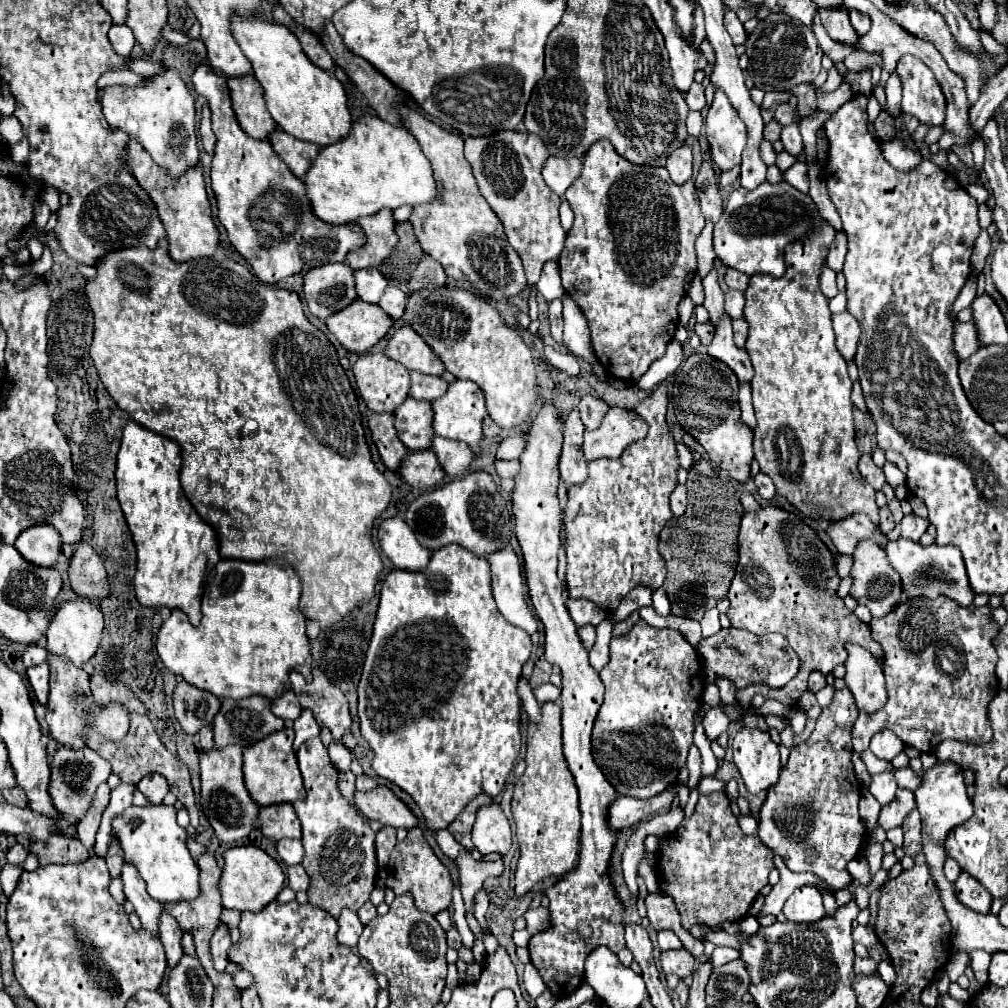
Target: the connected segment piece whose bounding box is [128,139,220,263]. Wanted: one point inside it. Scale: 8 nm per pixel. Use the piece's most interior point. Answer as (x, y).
(183, 204)

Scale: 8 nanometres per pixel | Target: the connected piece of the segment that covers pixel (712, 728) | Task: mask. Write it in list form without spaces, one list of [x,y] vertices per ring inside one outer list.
[[[718,705],[718,707],[712,707],[706,717],[704,717],[704,729],[706,729],[706,737],[712,741],[716,739],[718,735],[722,735],[730,725],[730,717],[724,713],[724,709]]]

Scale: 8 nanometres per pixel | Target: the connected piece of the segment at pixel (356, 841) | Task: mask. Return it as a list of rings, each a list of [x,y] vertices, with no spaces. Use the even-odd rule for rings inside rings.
[[[320,737],[302,743],[296,755],[304,777],[304,787],[308,793],[304,801],[294,803],[296,815],[302,823],[302,845],[306,851],[302,867],[312,879],[308,887],[308,903],[322,907],[332,917],[338,917],[342,907],[358,911],[368,901],[376,883],[378,865],[376,865],[374,831],[360,821],[356,809],[340,793],[338,771],[332,765],[328,749],[322,745]]]

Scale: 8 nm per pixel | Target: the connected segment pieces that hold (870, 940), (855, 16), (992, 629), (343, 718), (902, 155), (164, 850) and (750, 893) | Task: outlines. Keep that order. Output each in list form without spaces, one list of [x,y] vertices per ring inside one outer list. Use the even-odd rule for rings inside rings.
[[[858,925],[858,927],[852,931],[852,937],[854,937],[856,943],[861,943],[862,945],[866,945],[866,947],[872,947],[874,943],[878,943],[875,931],[862,925]]]
[[[850,9],[848,13],[850,13],[850,23],[852,23],[852,27],[856,29],[856,33],[858,33],[860,37],[866,35],[868,29],[870,29],[870,17],[864,15],[864,13],[860,13],[860,11],[856,11],[856,9]]]
[[[912,597],[902,601],[890,615],[882,619],[872,619],[870,623],[872,639],[878,641],[884,649],[884,675],[888,687],[888,703],[884,709],[876,711],[874,715],[866,715],[860,711],[860,717],[852,729],[852,743],[854,751],[862,753],[869,747],[870,739],[880,729],[892,729],[908,747],[918,751],[934,751],[936,745],[944,739],[958,739],[958,741],[972,741],[972,743],[986,743],[992,739],[992,727],[988,721],[988,705],[990,699],[1000,691],[998,679],[994,675],[996,667],[996,651],[994,651],[994,635],[998,635],[1000,625],[992,621],[992,607],[958,607],[954,599],[926,599],[926,597]]]
[[[312,669],[314,681],[306,683],[298,671],[290,673],[292,689],[300,699],[300,705],[304,709],[312,709],[318,725],[330,727],[334,739],[340,739],[344,733],[350,731],[350,711],[348,711],[348,699],[346,695],[330,683],[330,679],[318,669]]]
[[[912,139],[886,141],[886,143],[882,143],[882,153],[884,153],[886,161],[900,171],[910,171],[912,167],[916,167],[922,161],[922,155],[916,149]]]
[[[166,805],[154,807],[128,807],[112,821],[112,833],[124,849],[124,861],[138,867],[140,877],[146,881],[150,897],[160,903],[194,901],[200,891],[200,869],[196,859],[186,847],[188,833],[176,823],[176,809]]]
[[[724,791],[712,795],[702,795],[698,799],[694,815],[672,835],[659,840],[656,870],[662,881],[660,889],[668,889],[668,895],[676,901],[682,927],[690,929],[696,923],[706,923],[710,929],[722,929],[726,921],[740,921],[748,915],[756,895],[764,885],[768,885],[768,873],[774,869],[772,853],[762,841],[754,835],[744,835],[738,827],[736,815],[730,809],[730,801]]]

